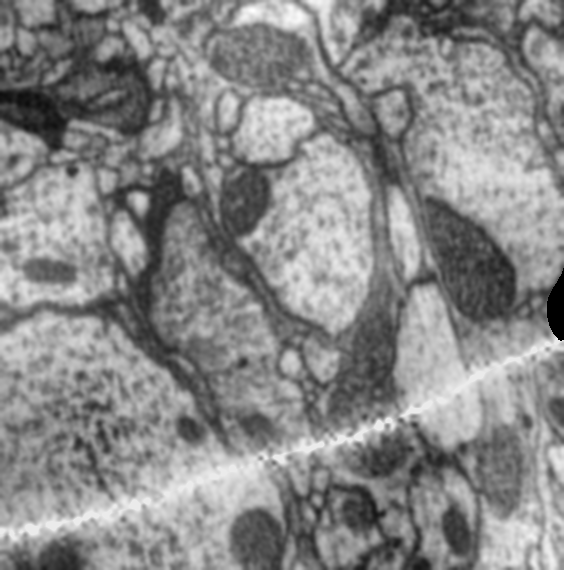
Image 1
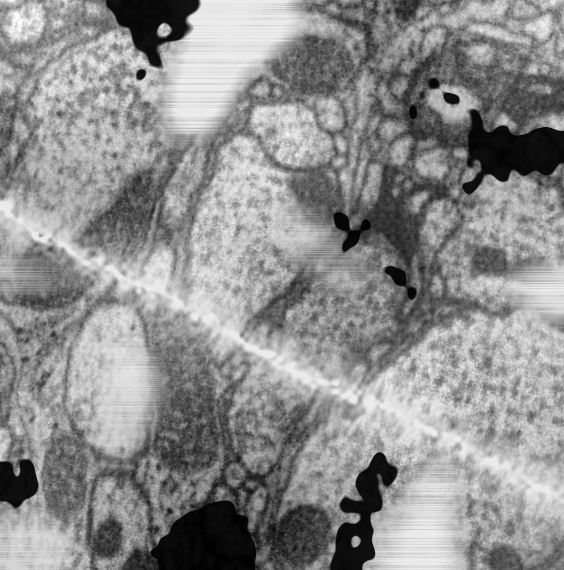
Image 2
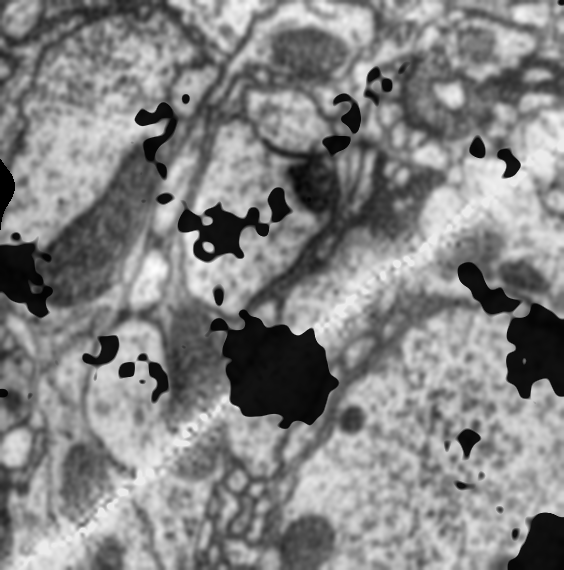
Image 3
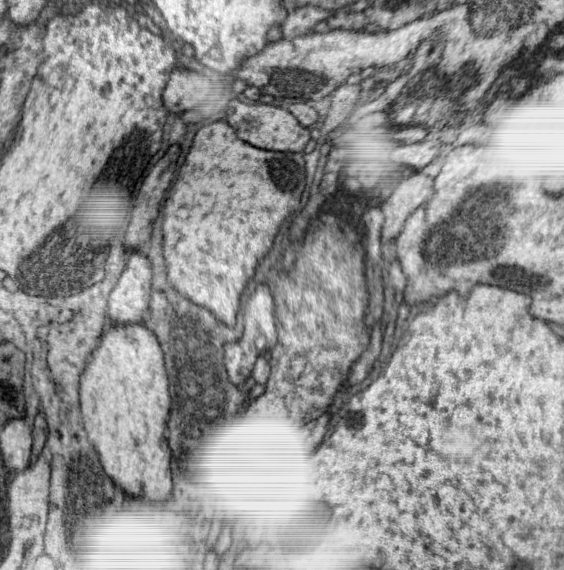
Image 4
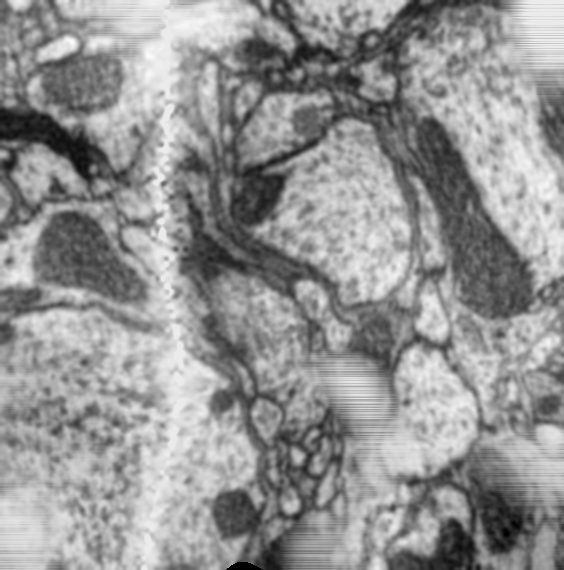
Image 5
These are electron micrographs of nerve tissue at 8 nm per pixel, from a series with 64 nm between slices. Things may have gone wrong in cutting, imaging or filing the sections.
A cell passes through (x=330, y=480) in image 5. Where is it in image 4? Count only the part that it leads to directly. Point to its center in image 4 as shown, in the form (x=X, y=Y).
(x=223, y=540)

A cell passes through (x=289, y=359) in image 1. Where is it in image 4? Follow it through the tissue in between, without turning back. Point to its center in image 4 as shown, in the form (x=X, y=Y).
(x=260, y=372)

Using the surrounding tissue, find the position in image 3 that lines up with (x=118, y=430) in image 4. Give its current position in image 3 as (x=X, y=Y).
(x=121, y=425)

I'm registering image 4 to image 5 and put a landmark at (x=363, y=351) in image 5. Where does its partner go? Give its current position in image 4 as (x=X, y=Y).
(x=206, y=371)

